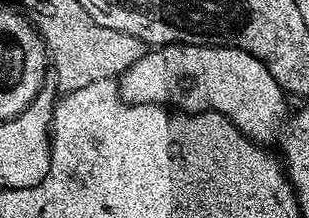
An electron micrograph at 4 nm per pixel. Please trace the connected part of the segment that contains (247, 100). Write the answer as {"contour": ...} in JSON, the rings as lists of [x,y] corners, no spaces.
{"contour":[[[162,44],[146,51],[126,72],[121,73],[119,91],[129,104],[159,104],[178,112],[218,112],[250,140],[262,146],[272,145],[272,140],[276,138],[281,119],[285,116],[287,100],[286,93],[259,58],[239,48],[191,44]]]}

